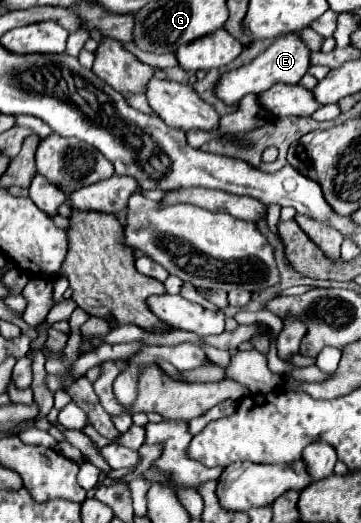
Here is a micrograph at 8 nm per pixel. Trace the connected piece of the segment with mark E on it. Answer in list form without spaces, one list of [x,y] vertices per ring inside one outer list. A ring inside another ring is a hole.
[[[289,34],[289,36],[281,36],[277,38],[263,54],[259,54],[257,58],[253,58],[249,64],[243,64],[235,70],[227,70],[219,76],[213,92],[215,96],[227,104],[227,106],[235,106],[245,94],[255,94],[259,96],[261,92],[269,90],[273,84],[297,84],[307,68],[309,68],[309,54],[311,50],[299,40],[299,36],[295,34]]]

